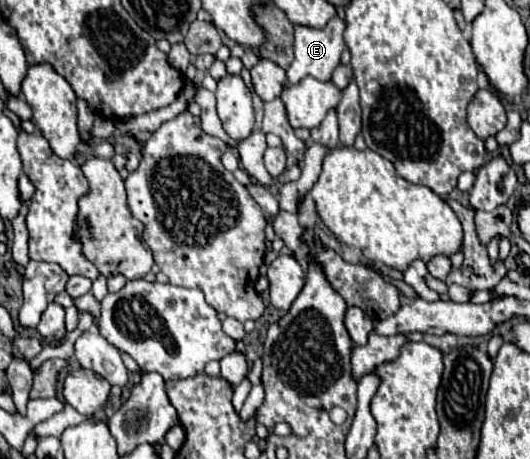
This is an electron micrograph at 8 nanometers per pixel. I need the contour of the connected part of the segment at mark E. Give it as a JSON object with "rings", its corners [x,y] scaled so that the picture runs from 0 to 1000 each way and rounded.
{"rings":[[[640,39],[621,44],[621,52],[609,65],[557,57],[557,131],[549,135],[549,144],[542,153],[542,174],[545,174],[542,183],[553,187],[564,174],[572,174],[575,166],[591,166],[606,179],[621,179],[628,153],[640,144],[640,122],[651,109],[647,70],[651,70],[651,48]]]}

